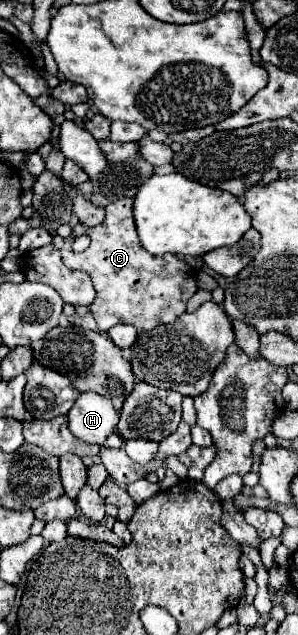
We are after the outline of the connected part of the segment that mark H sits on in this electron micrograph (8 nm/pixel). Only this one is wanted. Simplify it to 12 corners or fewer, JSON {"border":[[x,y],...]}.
{"border":[[81,393],[67,413],[77,439],[103,445],[119,413],[107,397]]}

